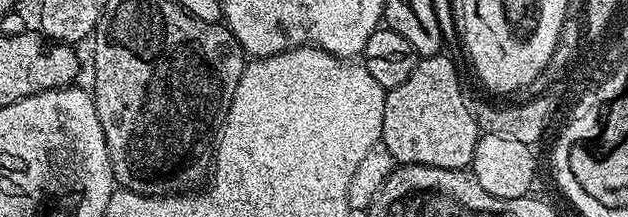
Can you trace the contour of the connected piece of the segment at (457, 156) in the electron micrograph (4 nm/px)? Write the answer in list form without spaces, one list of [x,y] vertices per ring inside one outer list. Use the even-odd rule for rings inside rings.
[[[445,53],[434,54],[430,58],[419,58],[412,76],[396,88],[386,92],[384,100],[384,124],[382,125],[381,145],[392,152],[395,163],[404,166],[431,166],[449,170],[466,170],[474,161],[480,133],[475,120],[468,116],[464,108],[467,95],[462,92],[462,82],[454,62]]]

